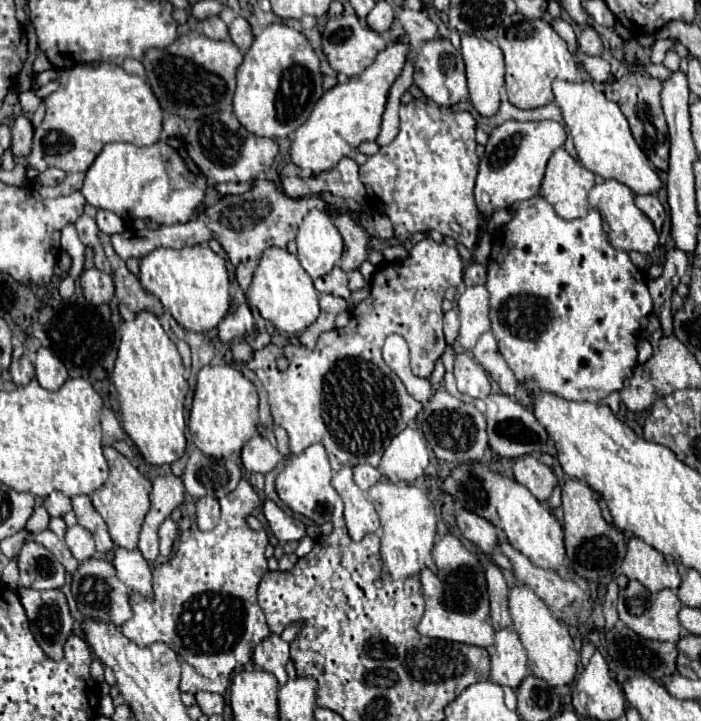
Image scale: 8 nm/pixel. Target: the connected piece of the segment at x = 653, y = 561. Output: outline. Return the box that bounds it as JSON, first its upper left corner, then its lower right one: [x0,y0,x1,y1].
[621,537,681,593]

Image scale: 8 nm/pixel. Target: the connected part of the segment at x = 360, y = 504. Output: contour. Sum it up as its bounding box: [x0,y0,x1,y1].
[333,467,379,541]

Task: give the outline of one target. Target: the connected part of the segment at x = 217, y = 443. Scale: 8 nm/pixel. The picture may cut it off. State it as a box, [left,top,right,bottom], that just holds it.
[189,365,257,457]

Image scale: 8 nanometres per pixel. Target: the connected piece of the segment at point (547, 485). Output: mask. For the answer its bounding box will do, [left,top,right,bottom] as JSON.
[513,455,557,503]

